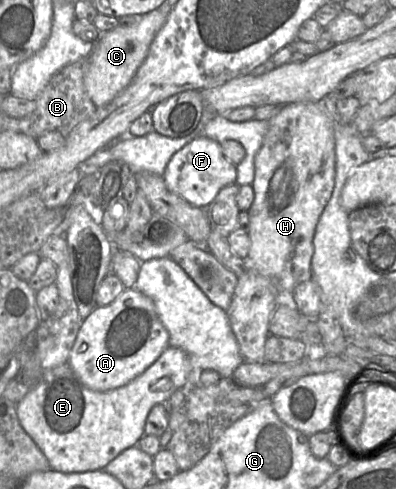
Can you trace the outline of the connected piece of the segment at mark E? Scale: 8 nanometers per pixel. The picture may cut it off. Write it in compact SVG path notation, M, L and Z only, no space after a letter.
M172 346L167 347L161 354L161 356L141 375L122 387L108 391L95 391L88 388L79 380L79 378L75 375L68 364L63 364L45 372L37 386L29 391L24 396L24 398L16 404L16 412L21 426L46 456L52 470L62 473L82 473L87 471L103 470L108 463L115 459L124 450L138 445L139 440L145 435L145 423L150 410L157 404L166 404L171 395L178 389L182 388L185 397L187 397L189 392L193 388L198 386L199 374L200 373L197 373L195 370L192 369L187 354L183 350Z

